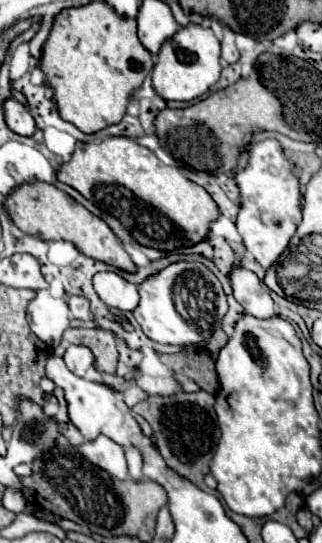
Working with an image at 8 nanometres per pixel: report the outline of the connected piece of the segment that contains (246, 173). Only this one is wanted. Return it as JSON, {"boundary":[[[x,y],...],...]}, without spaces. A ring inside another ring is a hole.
{"boundary":[[[262,140],[262,142],[252,142],[246,146],[248,152],[248,164],[244,170],[238,170],[234,176],[234,182],[240,190],[240,212],[236,216],[236,228],[244,240],[246,250],[256,258],[256,262],[262,268],[270,268],[278,256],[286,250],[290,238],[296,234],[296,228],[302,220],[302,210],[300,210],[300,178],[294,174],[294,162],[284,154],[282,146],[278,140]]]}

